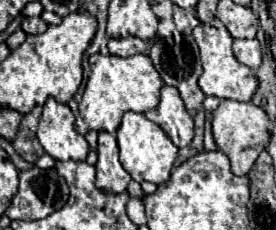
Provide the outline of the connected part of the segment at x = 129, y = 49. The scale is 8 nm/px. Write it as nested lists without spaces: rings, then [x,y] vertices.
[[[134,36],[122,38],[122,40],[114,40],[112,38],[108,42],[108,50],[114,56],[134,56],[134,54],[146,52],[146,48],[148,48],[148,44],[144,40],[140,40],[140,38],[134,38]]]

